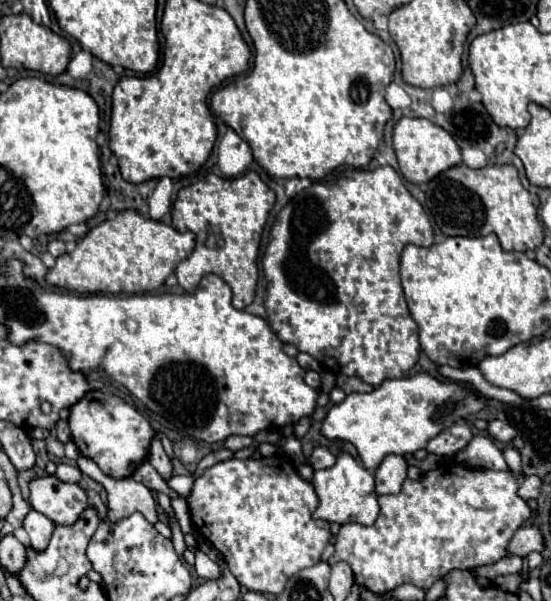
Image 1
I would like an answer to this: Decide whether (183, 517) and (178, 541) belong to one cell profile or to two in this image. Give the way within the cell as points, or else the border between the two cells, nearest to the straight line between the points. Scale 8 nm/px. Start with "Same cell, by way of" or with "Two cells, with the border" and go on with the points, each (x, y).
Two cells, with the border (176, 519), (179, 524), (179, 527), (181, 527), (181, 531), (183, 531), (184, 534)

